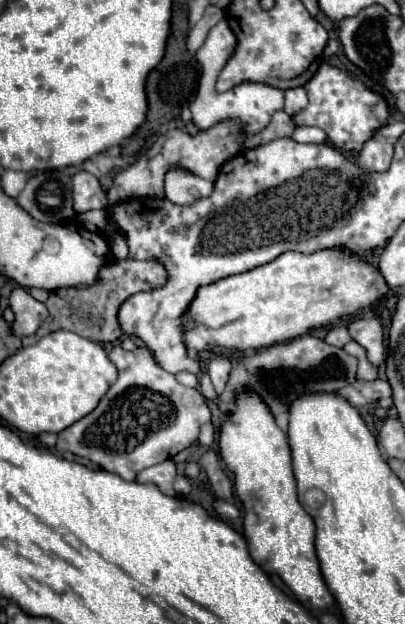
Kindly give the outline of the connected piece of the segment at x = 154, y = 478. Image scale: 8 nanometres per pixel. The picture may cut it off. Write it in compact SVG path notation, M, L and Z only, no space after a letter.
M164 460L162 464L158 466L150 466L146 470L142 470L138 474L138 482L154 482L158 488L162 488L162 492L166 494L176 494L172 490L172 482L174 482L174 476L176 476L176 464L174 460Z

